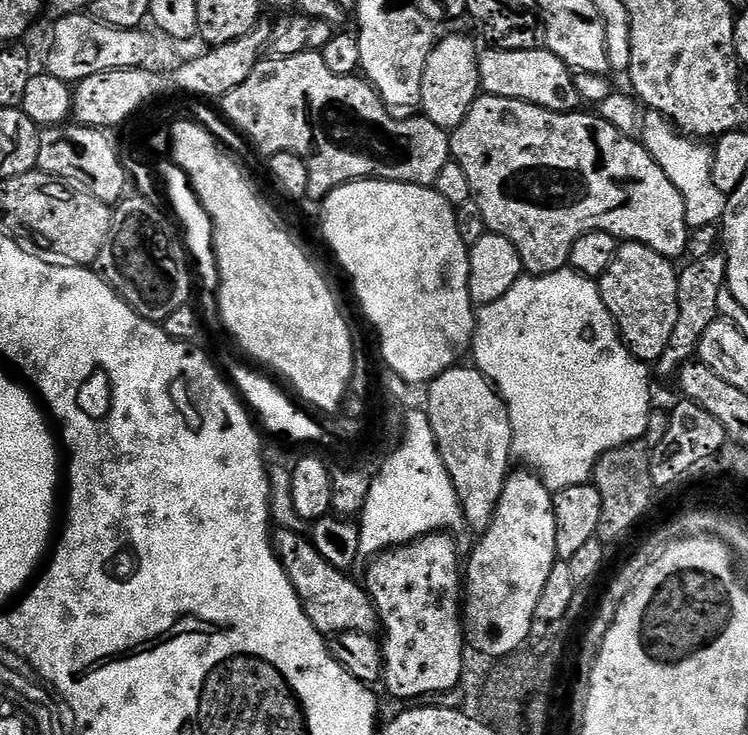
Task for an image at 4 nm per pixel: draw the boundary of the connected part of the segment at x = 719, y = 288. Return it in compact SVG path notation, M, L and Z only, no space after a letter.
M713 254L703 260L693 263L693 268L688 268L679 273L680 285L678 286L678 322L674 326L674 334L670 334L670 342L668 349L660 355L660 359L655 361L654 372L660 376L675 377L679 373L682 365L689 363L700 351L700 339L702 334L706 334L706 330L710 330L710 326L715 320L721 319L720 312L720 295L725 295L726 281L728 278L728 257L723 254Z

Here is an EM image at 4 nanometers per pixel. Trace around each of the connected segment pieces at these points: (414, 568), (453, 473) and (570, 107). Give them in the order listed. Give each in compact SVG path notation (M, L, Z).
M431 532L409 544L397 544L371 557L368 573L362 577L382 621L384 671L382 687L396 700L416 702L419 696L451 693L461 687L463 652L466 645L462 619L462 556L451 535Z
M457 366L446 370L437 380L433 380L431 384L427 385L428 405L426 405L426 411L430 418L430 426L436 439L436 445L442 454L442 462L454 482L458 502L464 511L465 525L469 529L473 528L476 534L483 534L498 510L502 490L510 475L508 460L513 459L512 427L500 393L482 375L479 368L475 366L464 367Z
M547 47L534 50L491 50L480 56L480 87L487 95L525 100L552 112L575 112L581 107L582 99L576 89L576 78Z

